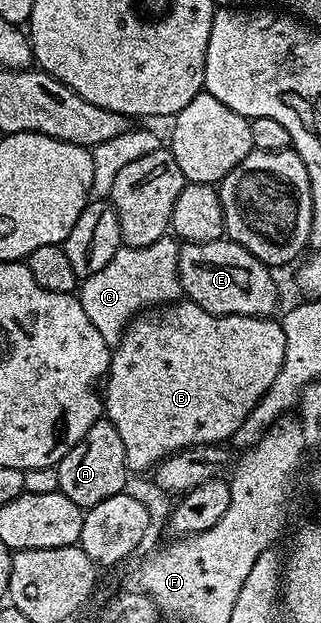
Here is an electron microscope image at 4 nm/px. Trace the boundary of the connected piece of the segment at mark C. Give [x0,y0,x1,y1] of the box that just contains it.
[77,235,180,343]

